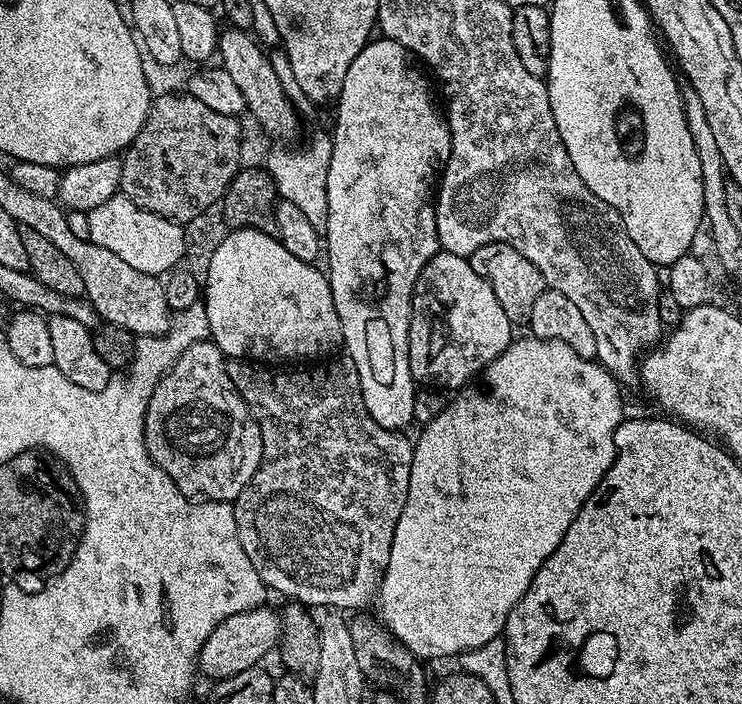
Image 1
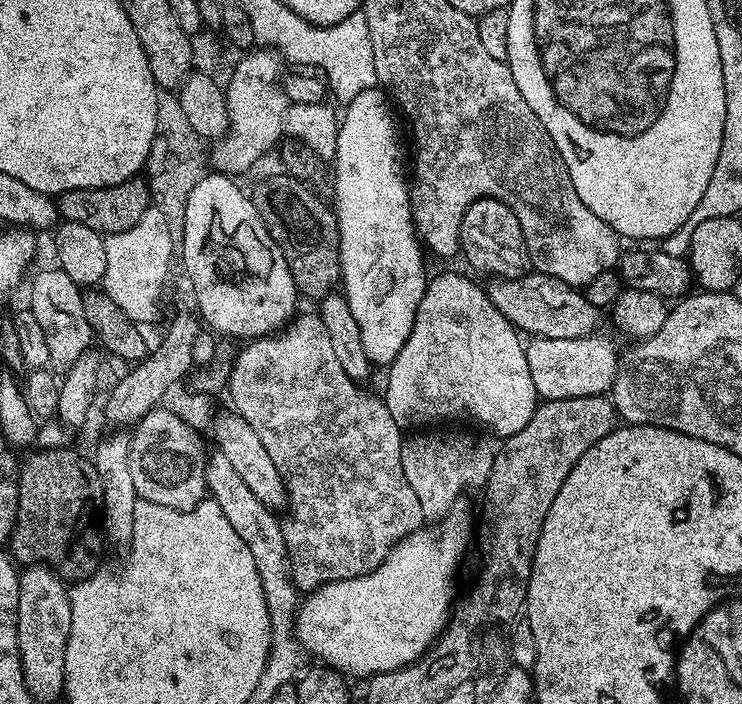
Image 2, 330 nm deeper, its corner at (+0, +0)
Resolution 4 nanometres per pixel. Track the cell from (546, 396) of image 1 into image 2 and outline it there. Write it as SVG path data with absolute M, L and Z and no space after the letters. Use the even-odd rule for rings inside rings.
M449 515L443 521L441 532L410 533L370 574L323 584L315 592L307 593L296 609L296 641L305 653L309 657L317 656L321 665L342 674L349 672L365 678L405 668L425 655L448 626L454 611L452 595L456 592L456 571L468 548L468 531L472 524L466 517L456 515Z

